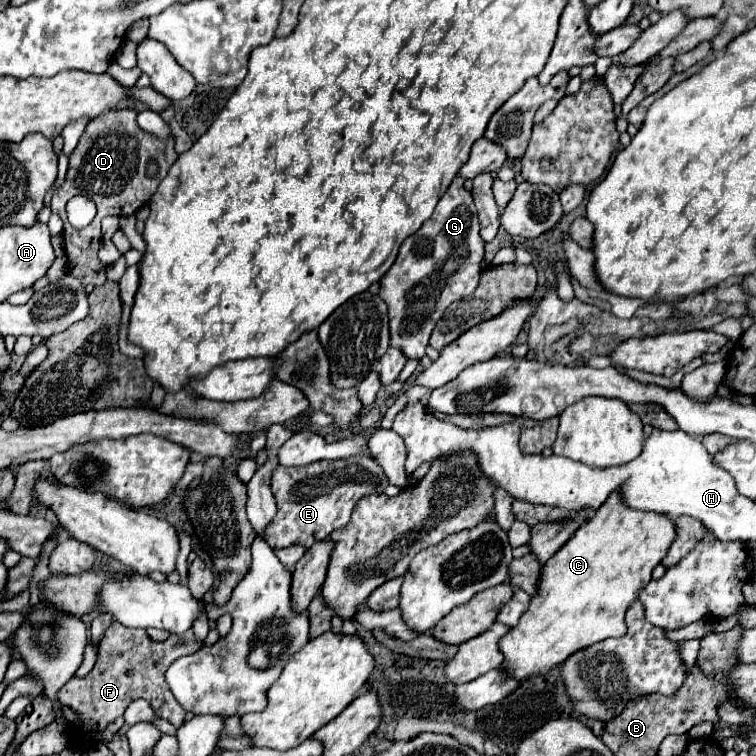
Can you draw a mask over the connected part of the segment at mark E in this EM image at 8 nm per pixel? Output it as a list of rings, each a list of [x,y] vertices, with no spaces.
[[[362,455],[360,459],[340,459],[338,463],[314,463],[312,467],[276,467],[270,479],[270,489],[278,503],[276,517],[266,527],[266,543],[270,547],[290,547],[292,543],[300,543],[304,547],[312,547],[316,541],[326,539],[332,531],[344,527],[350,519],[352,507],[356,507],[356,499],[362,499],[370,493],[384,493],[388,487],[388,479],[376,459],[368,459]]]

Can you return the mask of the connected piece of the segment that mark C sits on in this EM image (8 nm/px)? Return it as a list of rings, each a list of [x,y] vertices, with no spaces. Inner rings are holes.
[[[612,493],[604,507],[600,507],[596,515],[586,521],[584,527],[580,527],[566,541],[566,545],[552,559],[548,559],[548,563],[542,565],[540,583],[536,593],[530,597],[528,609],[520,617],[520,623],[512,627],[498,643],[504,655],[502,669],[506,675],[518,681],[546,675],[562,661],[566,661],[572,653],[604,641],[606,637],[624,635],[624,611],[632,601],[636,601],[636,591],[640,591],[640,587],[650,581],[652,569],[662,561],[672,539],[674,523],[668,517],[624,507],[620,493]]]

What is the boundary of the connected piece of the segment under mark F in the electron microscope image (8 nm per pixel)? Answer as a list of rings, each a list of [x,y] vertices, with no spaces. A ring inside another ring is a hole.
[[[112,623],[112,627],[108,627],[108,631],[102,637],[94,669],[86,677],[72,677],[58,691],[60,705],[70,707],[82,721],[82,725],[68,731],[70,743],[78,749],[88,749],[90,745],[102,741],[104,729],[112,721],[116,721],[120,713],[136,699],[146,699],[158,717],[170,721],[174,727],[180,727],[184,723],[186,711],[170,693],[164,673],[170,667],[170,663],[178,657],[198,651],[198,645],[202,643],[196,639],[192,629],[188,629],[184,635],[170,635],[166,641],[152,641],[144,629],[130,629],[120,623]],[[182,639],[186,643],[176,645]],[[128,669],[132,669],[130,675],[126,675]]]

